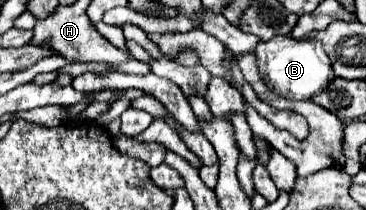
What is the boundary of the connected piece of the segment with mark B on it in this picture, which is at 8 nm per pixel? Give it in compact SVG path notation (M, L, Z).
M289 35L273 37L269 41L259 41L254 54L265 85L285 99L311 99L317 93L321 93L333 79L331 59L327 57L323 45L317 39L293 39Z

